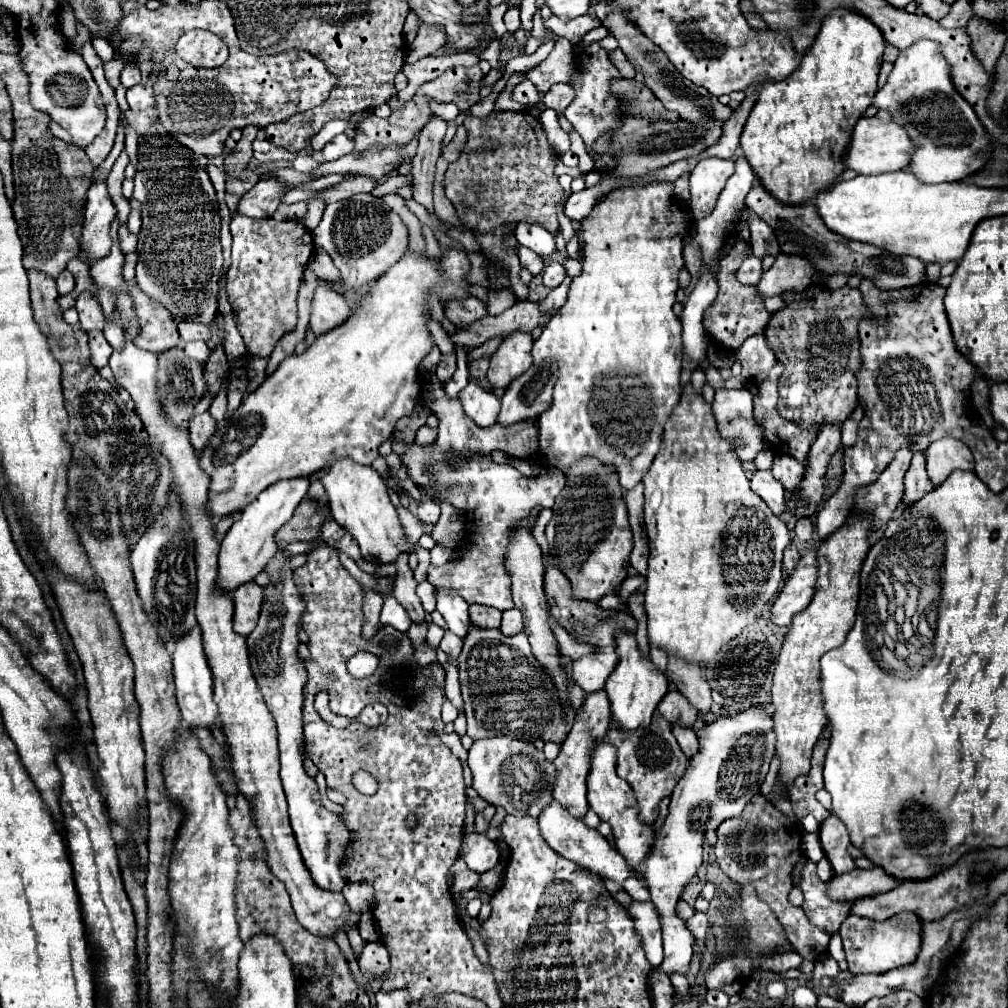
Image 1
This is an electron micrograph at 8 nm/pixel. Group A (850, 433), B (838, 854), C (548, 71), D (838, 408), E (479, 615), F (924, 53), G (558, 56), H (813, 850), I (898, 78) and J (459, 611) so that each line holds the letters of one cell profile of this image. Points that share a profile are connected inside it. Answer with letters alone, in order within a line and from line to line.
A
B
C G
D
E
F I
H
J

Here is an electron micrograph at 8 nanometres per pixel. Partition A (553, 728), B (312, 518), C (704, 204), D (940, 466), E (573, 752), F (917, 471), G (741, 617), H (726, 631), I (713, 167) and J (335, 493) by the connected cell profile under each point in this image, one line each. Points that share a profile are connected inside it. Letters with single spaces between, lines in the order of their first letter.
A
B
C I
D
E
F
G H
J

